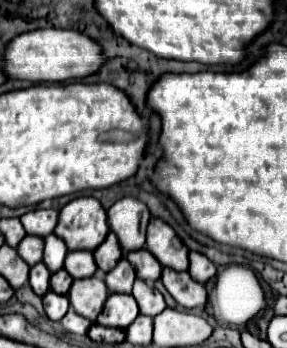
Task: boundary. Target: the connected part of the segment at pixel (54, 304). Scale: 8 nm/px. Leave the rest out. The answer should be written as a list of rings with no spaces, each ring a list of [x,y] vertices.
[[[48,291],[44,295],[44,311],[52,321],[60,321],[66,315],[68,307],[70,307],[70,303],[68,303],[66,295],[58,295],[54,291]]]

